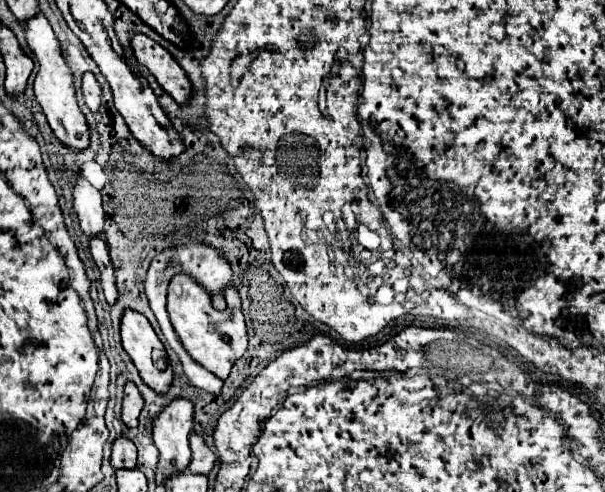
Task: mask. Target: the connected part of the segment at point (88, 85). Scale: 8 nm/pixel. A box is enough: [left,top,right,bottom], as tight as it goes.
[81,72,101,108]

